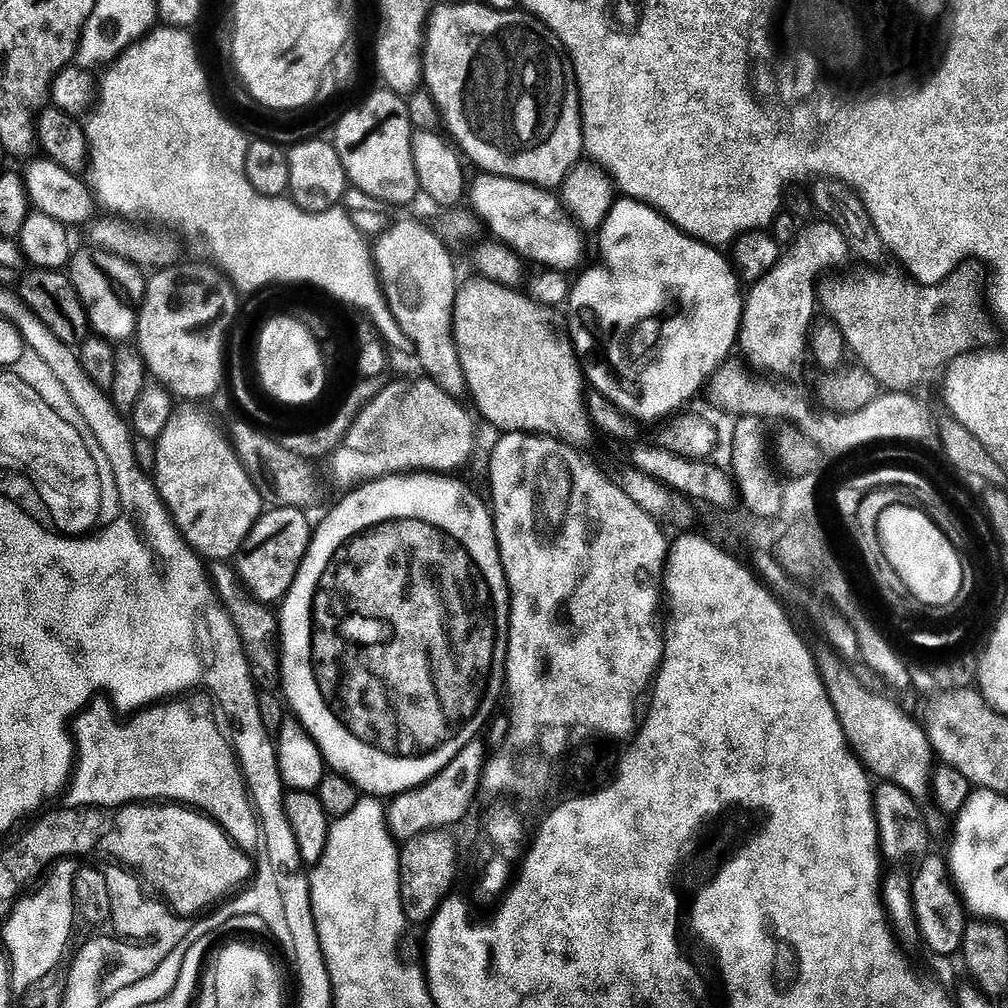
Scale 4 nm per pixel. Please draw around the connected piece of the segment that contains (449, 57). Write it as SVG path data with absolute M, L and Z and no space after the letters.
M444 4L439 8L440 5L431 13L431 19L427 24L426 88L432 91L429 92L431 99L439 105L447 123L452 123L460 132L468 131L472 135L464 136L460 140L459 147L462 149L463 155L468 160L472 159L480 167L480 170L493 176L505 176L508 180L520 180L524 184L534 184L545 190L559 189L563 185L564 179L581 163L580 155L585 155L586 152L584 105L580 94L580 81L568 49L561 45L560 37L543 20L524 10L499 12L498 9L487 8L484 4Z

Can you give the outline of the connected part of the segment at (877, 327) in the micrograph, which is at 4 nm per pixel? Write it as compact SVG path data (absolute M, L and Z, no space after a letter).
M961 266L952 275L947 276L941 284L918 284L905 275L901 279L891 276L872 276L865 270L845 276L829 275L819 282L830 292L838 290L837 306L832 315L834 321L845 335L845 342L851 355L856 355L859 361L873 378L877 380L881 389L888 392L911 393L927 376L936 371L947 369L953 360L964 356L967 352L974 352L991 345L998 333L994 317L986 303L986 276L979 272L979 267Z

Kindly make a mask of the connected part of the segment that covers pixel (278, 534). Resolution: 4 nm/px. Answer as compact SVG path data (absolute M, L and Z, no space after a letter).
M291 504L269 509L261 515L258 523L252 527L250 535L244 542L236 568L241 581L247 586L251 595L260 603L274 604L283 601L296 581L305 554L312 544L314 526L303 513L301 507Z

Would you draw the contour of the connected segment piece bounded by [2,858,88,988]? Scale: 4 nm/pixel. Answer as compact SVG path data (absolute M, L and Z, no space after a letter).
M80 858L63 859L51 869L50 875L35 891L15 901L8 920L2 926L3 947L12 966L12 988L26 988L30 982L48 972L60 958L68 936L58 934L76 932L76 928L70 926L74 924L72 908L78 906L74 902L78 902L78 880L84 872L88 872L88 862Z

